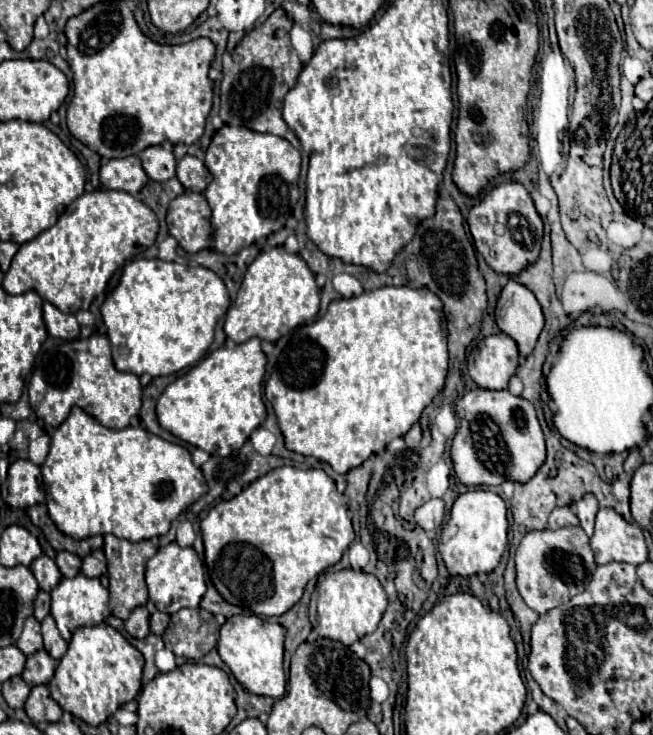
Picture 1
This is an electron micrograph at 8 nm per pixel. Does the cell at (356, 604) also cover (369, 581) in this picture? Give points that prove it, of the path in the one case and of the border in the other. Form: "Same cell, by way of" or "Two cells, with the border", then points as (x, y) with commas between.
Same cell, by way of (351, 598), (365, 593)

